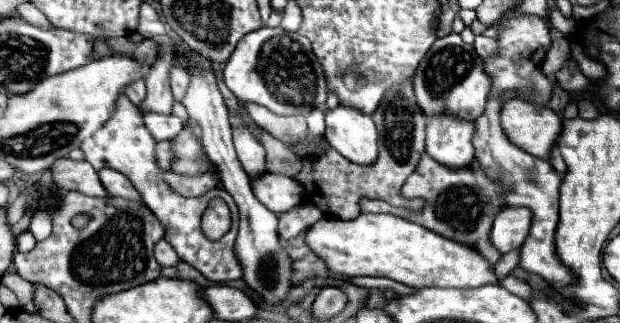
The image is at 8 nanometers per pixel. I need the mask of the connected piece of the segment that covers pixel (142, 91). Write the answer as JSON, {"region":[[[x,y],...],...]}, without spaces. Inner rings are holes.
{"region":[[[144,81],[132,83],[132,85],[128,85],[128,89],[126,89],[124,93],[126,93],[126,97],[128,97],[134,105],[140,105],[140,103],[144,101],[144,97],[146,97],[146,85],[144,85]]]}

